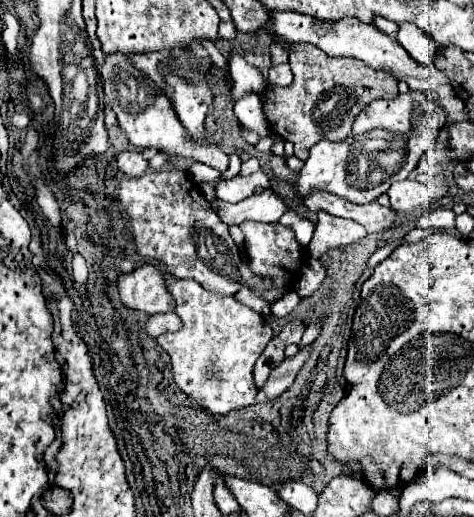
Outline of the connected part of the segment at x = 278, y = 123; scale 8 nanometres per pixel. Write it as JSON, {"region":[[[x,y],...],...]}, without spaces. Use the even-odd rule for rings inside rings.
{"region":[[[310,43],[290,45],[290,67],[294,81],[288,87],[268,85],[262,93],[262,107],[270,129],[294,143],[294,155],[306,161],[308,151],[318,141],[344,141],[350,135],[352,123],[374,99],[394,99],[398,81],[386,71],[370,69],[366,63],[348,57],[330,57]]]}

